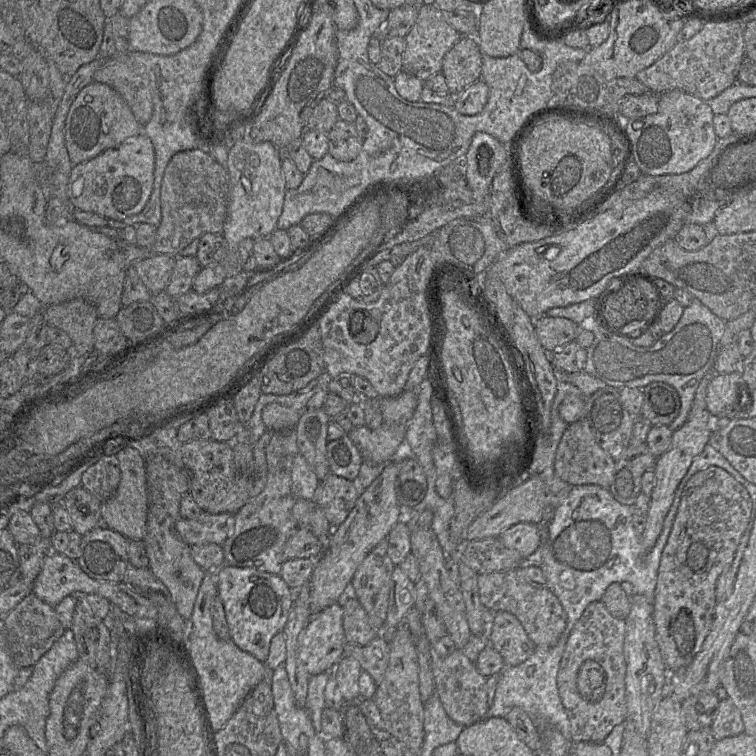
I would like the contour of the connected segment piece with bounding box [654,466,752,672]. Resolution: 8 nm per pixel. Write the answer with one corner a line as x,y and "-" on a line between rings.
710,466
687,482
663,549
654,595
656,640
669,671
689,665
712,623
716,582
731,565
751,514
749,493
731,474

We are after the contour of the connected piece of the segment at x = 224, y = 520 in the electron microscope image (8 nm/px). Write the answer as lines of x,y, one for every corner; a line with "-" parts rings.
203,512
197,518
180,518
174,528
179,538
190,546
210,543
222,545
231,535
234,524
234,514

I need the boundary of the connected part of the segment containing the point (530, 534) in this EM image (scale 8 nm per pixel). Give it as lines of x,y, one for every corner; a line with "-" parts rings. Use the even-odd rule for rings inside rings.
517,523
504,530
498,539
505,547
517,550
523,559
528,559
541,544
540,529
534,523

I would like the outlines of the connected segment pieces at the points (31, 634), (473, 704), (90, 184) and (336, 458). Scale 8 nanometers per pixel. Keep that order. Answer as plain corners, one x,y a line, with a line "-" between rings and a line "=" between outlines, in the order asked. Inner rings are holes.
33,593
26,596
13,610
3,617
9,654
18,668
33,667
38,660
64,634
54,608
=
431,645
431,668
436,692
445,712
451,720
464,727
468,727
487,717
489,710
487,677
477,670
475,663
472,662
461,650
455,650
450,655
441,657
433,650
=
143,133
115,148
74,165
67,184
67,195
75,209
93,212
105,218
124,219
139,214
153,188
155,151
=
332,419
329,420
327,427
326,458
330,472
350,481
356,478
359,473
361,463
363,462
363,457
360,451
351,441
348,434
338,427

